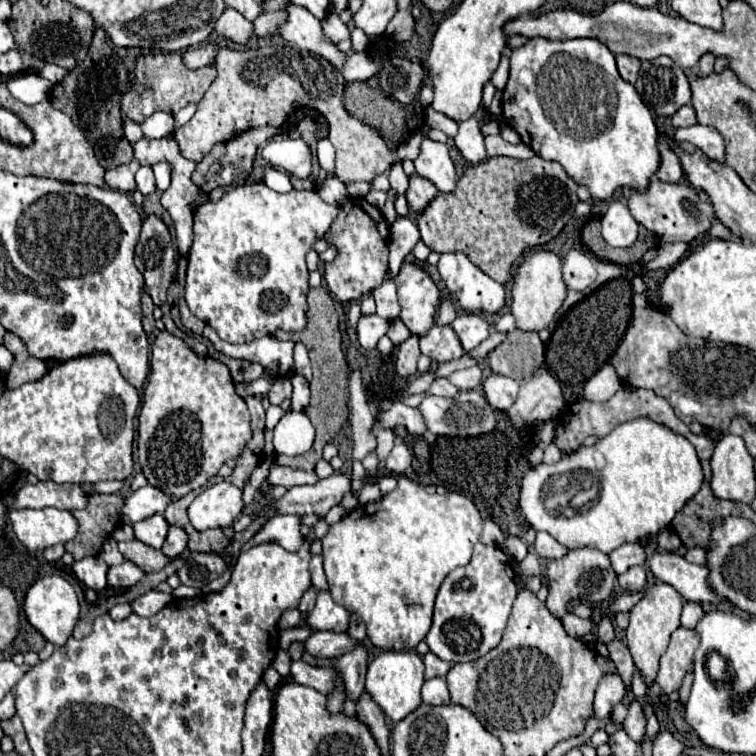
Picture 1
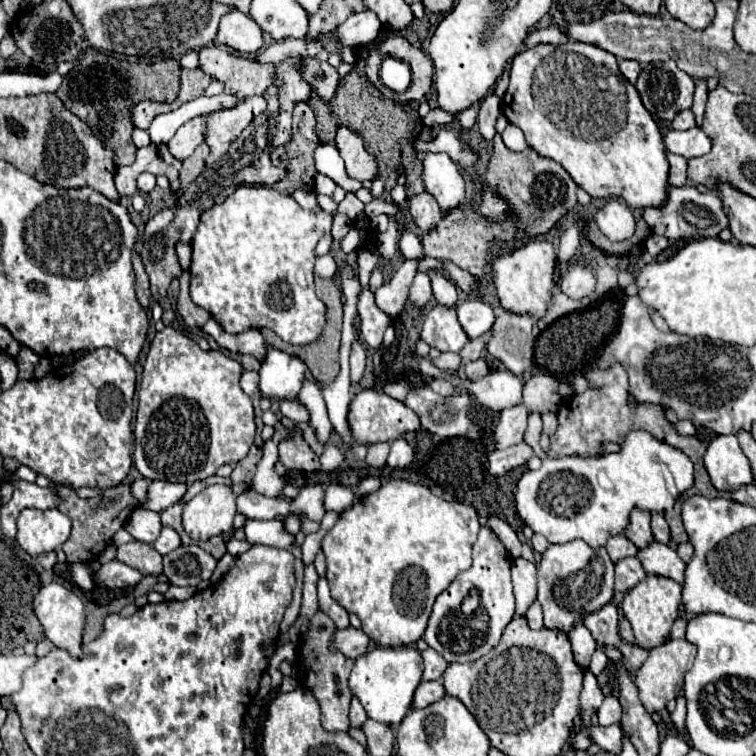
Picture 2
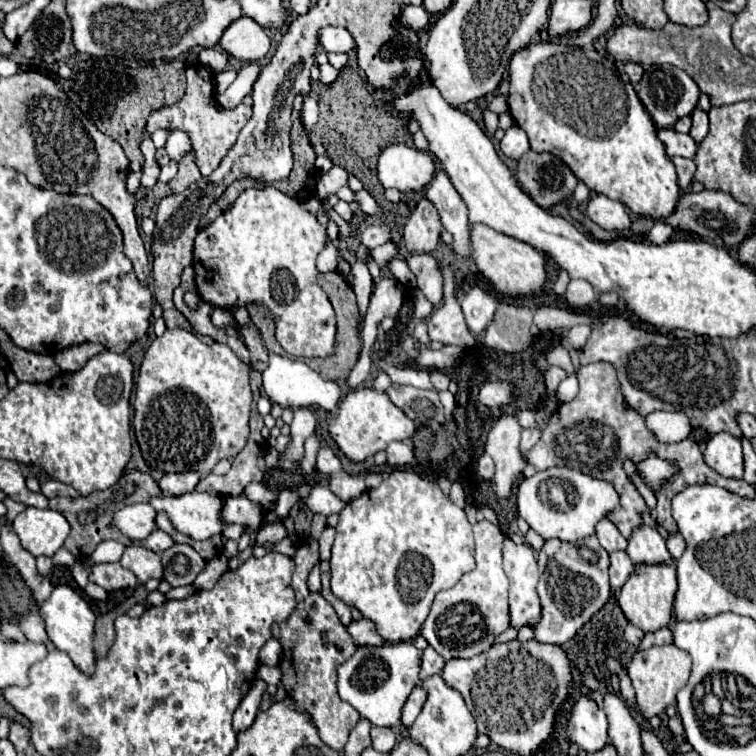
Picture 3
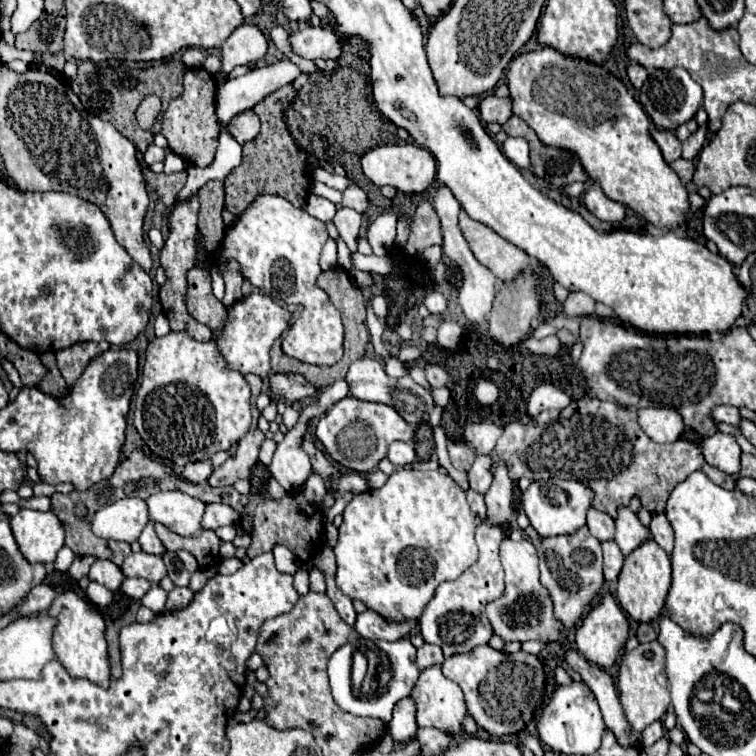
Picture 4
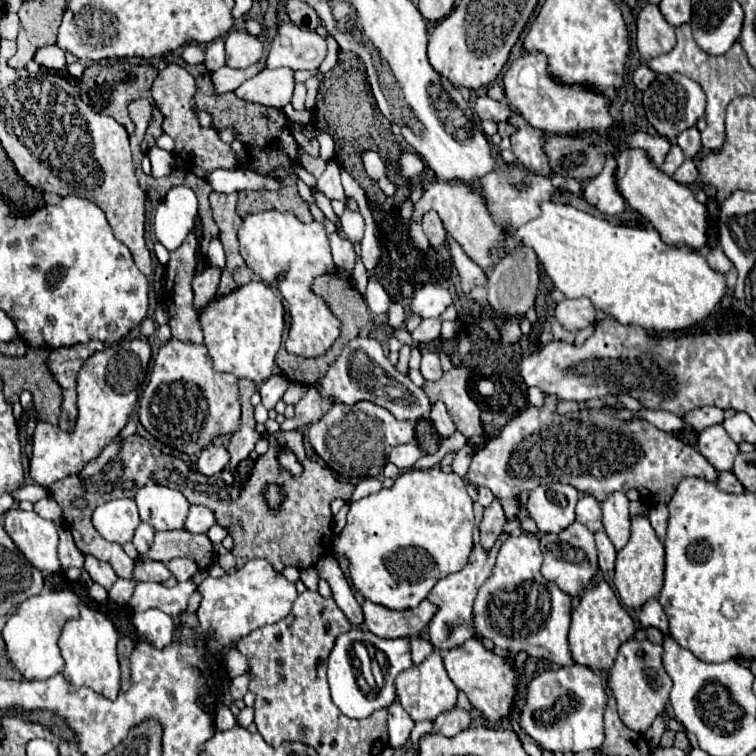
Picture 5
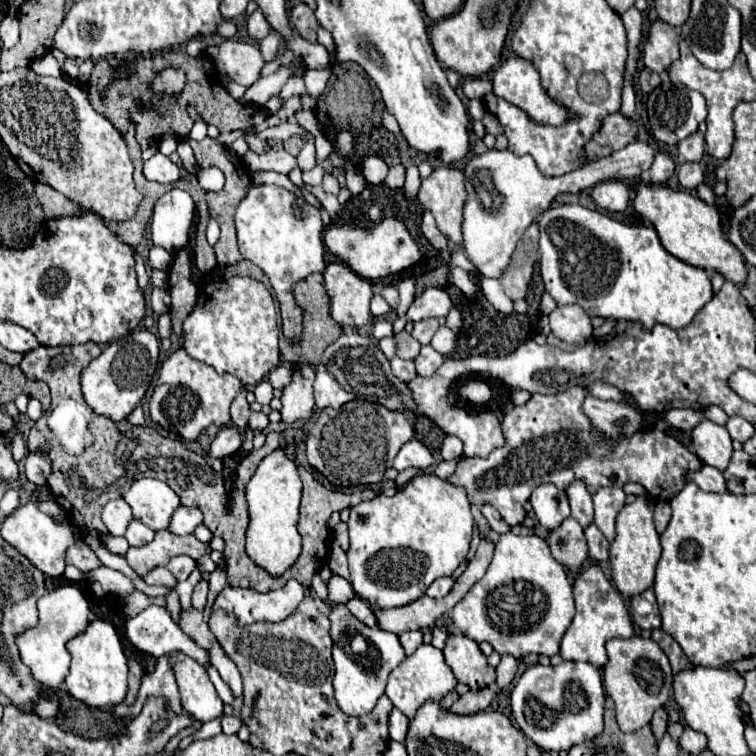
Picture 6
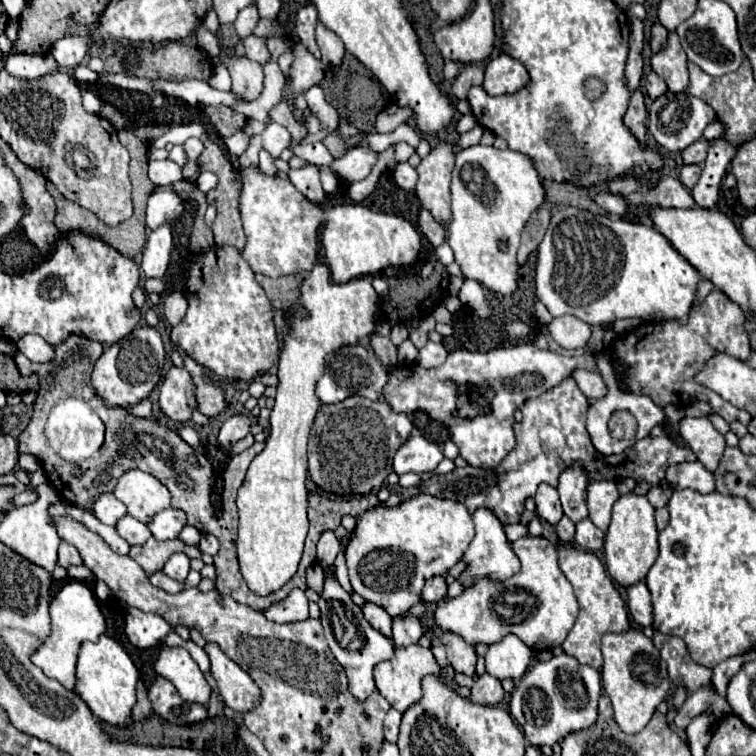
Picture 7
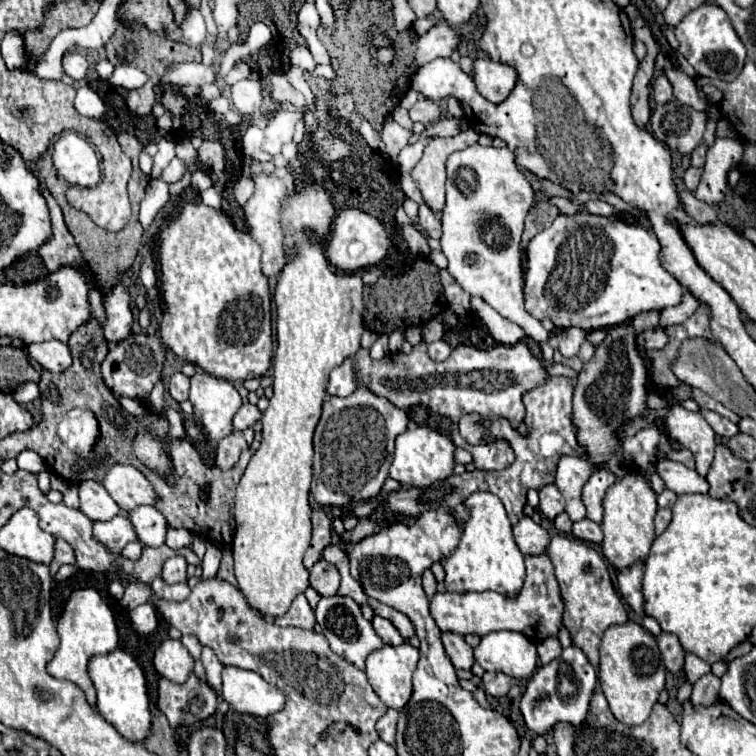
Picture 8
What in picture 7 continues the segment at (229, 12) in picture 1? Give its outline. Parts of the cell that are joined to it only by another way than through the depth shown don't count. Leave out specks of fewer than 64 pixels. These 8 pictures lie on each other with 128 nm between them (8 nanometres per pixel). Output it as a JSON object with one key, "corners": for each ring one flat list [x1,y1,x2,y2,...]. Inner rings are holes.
{"corners":[[224,56,226,68,232,76,232,92,242,102,252,102,262,94,264,74,258,62,248,60,246,56]]}

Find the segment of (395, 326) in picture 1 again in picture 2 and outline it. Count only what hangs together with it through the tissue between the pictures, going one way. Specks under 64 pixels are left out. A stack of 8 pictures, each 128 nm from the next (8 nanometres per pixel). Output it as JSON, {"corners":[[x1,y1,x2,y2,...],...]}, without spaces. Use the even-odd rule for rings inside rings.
{"corners":[[434,306,426,314,420,336,440,352,460,352,468,342,464,328,456,320,456,306]]}

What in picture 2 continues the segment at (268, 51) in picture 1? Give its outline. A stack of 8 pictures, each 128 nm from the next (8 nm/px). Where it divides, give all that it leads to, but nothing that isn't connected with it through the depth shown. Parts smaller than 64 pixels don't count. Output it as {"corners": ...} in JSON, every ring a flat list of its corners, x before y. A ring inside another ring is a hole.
{"corners":[[206,46,200,50,200,68,212,78,226,84,226,92,236,94,240,100,262,94,272,84,274,66,258,64,244,56,228,54,220,46],[308,58,304,70,302,70,304,80,318,92,320,98,324,98,326,102,336,94,340,76,336,72,334,66,330,66,328,62,316,60,316,58],[198,116,182,124,174,138,168,142,168,150,176,160,186,160,196,150,196,146,204,142,204,120,206,116],[342,126,336,134,336,146,340,150,340,156,346,162,346,174,354,180,372,180,378,172,376,160,372,154,366,152,364,140,354,134,350,128]]}

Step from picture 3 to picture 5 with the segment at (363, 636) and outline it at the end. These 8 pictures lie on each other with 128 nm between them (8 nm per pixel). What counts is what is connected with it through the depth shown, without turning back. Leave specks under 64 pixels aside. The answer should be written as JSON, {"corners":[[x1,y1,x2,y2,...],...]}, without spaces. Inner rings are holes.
{"corners":[[366,600,364,624,362,630,374,632,380,638,410,638,420,634,436,614,436,606,428,600,422,600,416,608,408,610,390,610,380,604]]}

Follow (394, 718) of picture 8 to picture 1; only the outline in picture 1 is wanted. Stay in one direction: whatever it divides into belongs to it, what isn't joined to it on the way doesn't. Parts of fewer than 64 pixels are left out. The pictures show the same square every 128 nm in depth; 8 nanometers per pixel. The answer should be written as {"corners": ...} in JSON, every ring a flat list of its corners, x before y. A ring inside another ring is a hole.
{"corners":[[432,678,426,680,422,686,422,702,430,706,440,706,440,704,450,704,450,694,444,678]]}

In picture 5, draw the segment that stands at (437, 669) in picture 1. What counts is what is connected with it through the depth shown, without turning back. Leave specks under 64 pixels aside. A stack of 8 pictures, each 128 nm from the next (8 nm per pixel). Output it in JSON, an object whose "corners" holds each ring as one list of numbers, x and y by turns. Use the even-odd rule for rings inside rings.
{"corners":[[412,636,410,638,410,654,412,654,412,662,414,664,420,664,430,652,432,652,432,644,428,640,422,640,418,636]]}

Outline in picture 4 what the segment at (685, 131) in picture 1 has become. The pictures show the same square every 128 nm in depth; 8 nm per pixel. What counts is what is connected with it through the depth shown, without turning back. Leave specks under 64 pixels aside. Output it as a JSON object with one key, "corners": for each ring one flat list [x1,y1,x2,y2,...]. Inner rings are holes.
{"corners":[[652,130,652,140,660,146,662,156,666,160,666,164,672,164,676,158,680,158,682,152,682,144,680,140,674,136,674,132,666,132,666,130]]}

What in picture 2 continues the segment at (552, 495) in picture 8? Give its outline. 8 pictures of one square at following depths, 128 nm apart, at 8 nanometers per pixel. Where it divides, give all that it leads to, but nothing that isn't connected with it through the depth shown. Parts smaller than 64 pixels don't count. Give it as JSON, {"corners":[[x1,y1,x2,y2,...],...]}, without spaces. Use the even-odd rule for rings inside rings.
{"corners":[[630,432,620,454,596,458,544,458,540,470,528,470,516,484,516,510,520,518,552,544,584,540,592,548,604,546,608,534,622,534,634,506,650,512,666,512,680,492,694,484,690,458,656,440,648,432]]}

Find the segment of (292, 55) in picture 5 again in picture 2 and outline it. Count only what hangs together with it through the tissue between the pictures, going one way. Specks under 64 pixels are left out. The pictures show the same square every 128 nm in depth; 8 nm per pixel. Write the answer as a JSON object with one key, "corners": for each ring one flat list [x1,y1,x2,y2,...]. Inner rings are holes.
{"corners":[[372,10,352,14,344,24,340,24,334,32,334,38,344,46,344,48,354,48,354,46,364,46,372,42,378,36,380,30,380,20]]}

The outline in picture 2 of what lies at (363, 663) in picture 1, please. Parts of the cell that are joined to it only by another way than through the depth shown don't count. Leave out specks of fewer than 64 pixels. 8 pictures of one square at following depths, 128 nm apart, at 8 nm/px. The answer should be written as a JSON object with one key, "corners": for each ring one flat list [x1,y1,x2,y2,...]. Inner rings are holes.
{"corners":[[352,698,352,706,350,706,350,726,362,728,362,724,364,724,366,718,368,718,368,716,366,716,362,704,360,704,356,698]]}

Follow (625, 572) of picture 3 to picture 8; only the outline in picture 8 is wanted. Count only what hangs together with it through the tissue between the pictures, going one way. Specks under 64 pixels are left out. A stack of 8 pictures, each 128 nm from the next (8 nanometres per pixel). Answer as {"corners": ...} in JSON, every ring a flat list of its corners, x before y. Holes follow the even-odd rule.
{"corners":[[584,518,580,522,574,522,574,528,572,528,572,534,578,538,578,540,584,540,584,542,594,542,594,544,600,544,602,542,602,528]]}

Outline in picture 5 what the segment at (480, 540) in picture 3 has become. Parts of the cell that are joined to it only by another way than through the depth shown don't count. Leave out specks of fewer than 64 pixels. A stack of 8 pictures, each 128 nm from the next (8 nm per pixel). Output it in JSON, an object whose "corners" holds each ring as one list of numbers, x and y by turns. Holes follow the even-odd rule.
{"corners":[[502,534,498,540,496,540,496,546,490,550,490,552,484,552,482,546,478,544,470,558,468,558,468,564,460,570,460,572,454,572,442,580,436,582,436,586,430,590,428,594,428,600,432,604,438,606,438,612,436,616,432,618,428,630,430,630,430,642,440,648,440,650,450,650,454,646,460,646,464,644,468,638,474,638,476,632,472,628,472,602,476,598,476,592,478,588,484,584,484,580,492,574,492,566,494,566,494,560,496,560,496,550,500,548,500,544,506,540,508,534]]}

